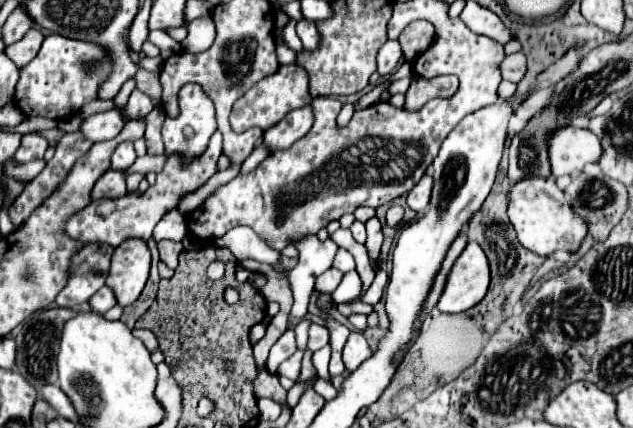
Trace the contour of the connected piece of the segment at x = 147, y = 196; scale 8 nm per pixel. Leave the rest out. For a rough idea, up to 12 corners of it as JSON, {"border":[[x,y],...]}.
{"border":[[219,134],[189,166],[169,156],[143,194],[101,198],[67,234],[117,248],[147,242],[163,214],[217,172]]}

